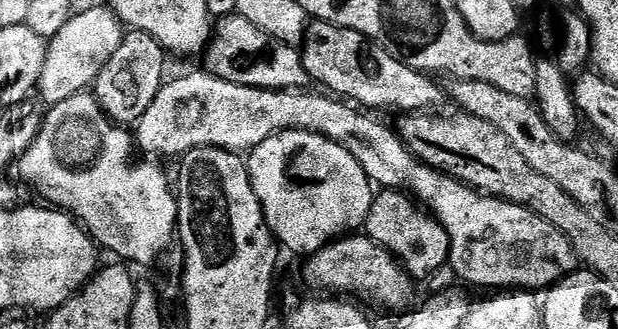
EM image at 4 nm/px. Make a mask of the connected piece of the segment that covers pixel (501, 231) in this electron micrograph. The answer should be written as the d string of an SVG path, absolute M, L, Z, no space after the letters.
M206 69L195 71L192 75L183 75L180 79L164 82L160 91L153 99L153 103L149 105L149 109L139 121L133 131L133 139L139 147L144 151L144 156L159 157L155 155L175 155L174 157L182 157L186 151L192 151L198 147L224 147L226 151L233 151L236 153L249 153L257 145L261 145L261 141L265 141L269 137L273 137L282 131L308 131L309 133L317 133L323 135L329 141L333 141L337 145L344 147L349 153L353 155L357 161L357 165L361 165L361 169L365 169L365 173L371 179L372 184L378 185L383 189L402 189L404 192L410 193L434 218L438 219L439 224L446 229L447 236L451 242L451 257L449 260L450 270L455 270L461 278L467 283L472 283L475 287L497 287L493 289L536 289L535 287L543 286L543 289L550 288L552 285L559 282L564 275L568 274L576 266L577 260L572 252L571 243L556 229L549 221L545 221L539 215L535 215L527 207L523 207L520 203L508 203L506 199L496 199L494 195L485 195L475 190L474 187L469 187L465 183L460 183L457 179L452 179L449 175L444 175L443 172L435 170L433 167L427 166L425 163L420 163L410 151L403 145L402 139L394 130L391 131L383 123L378 123L374 119L376 116L371 113L364 113L362 110L356 109L350 102L340 101L338 98L332 97L327 93L319 93L323 95L310 95L310 90L307 89L268 89L265 87L246 87L245 85L237 85L230 83L224 79L218 79Z

